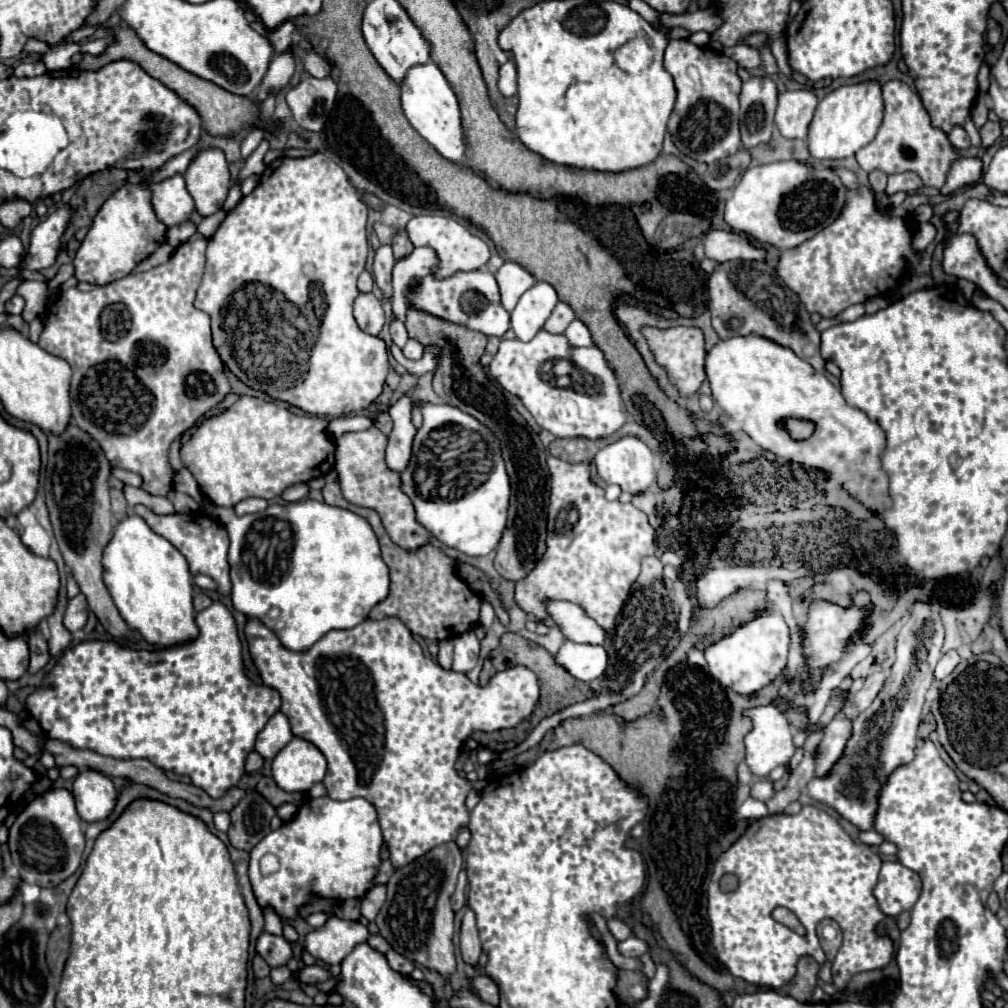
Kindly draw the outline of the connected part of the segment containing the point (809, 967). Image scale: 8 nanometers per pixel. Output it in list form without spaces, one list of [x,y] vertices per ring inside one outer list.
[[[801,957],[801,961],[797,963],[797,975],[791,983],[787,983],[781,993],[801,1001],[801,1003],[809,1003],[813,989],[817,987],[817,975],[819,975],[819,963],[813,961],[811,957]]]

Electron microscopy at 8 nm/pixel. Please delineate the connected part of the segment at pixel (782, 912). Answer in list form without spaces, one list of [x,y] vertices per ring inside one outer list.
[[[779,907],[779,909],[773,911],[773,917],[775,917],[779,923],[783,923],[783,925],[787,925],[789,929],[793,929],[793,931],[797,931],[797,933],[803,935],[803,925],[799,923],[799,919],[797,919],[789,909]]]

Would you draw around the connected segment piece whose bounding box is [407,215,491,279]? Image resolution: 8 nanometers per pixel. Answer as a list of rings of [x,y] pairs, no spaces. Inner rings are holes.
[[[433,215],[413,217],[407,223],[407,233],[415,247],[431,247],[435,251],[437,269],[435,269],[433,277],[437,277],[437,279],[447,279],[457,271],[477,271],[477,269],[485,267],[491,257],[487,243],[481,241],[479,237],[471,235],[461,223],[457,223],[451,217],[433,217]]]

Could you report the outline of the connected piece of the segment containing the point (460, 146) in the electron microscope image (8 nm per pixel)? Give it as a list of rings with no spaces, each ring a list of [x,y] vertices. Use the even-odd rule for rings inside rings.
[[[431,61],[421,67],[411,67],[405,83],[401,85],[401,105],[403,113],[413,125],[413,129],[441,153],[445,159],[453,163],[463,163],[465,161],[465,151],[467,151],[467,141],[463,135],[461,127],[461,109],[459,109],[459,99],[451,85],[447,83],[445,75],[441,69]]]

